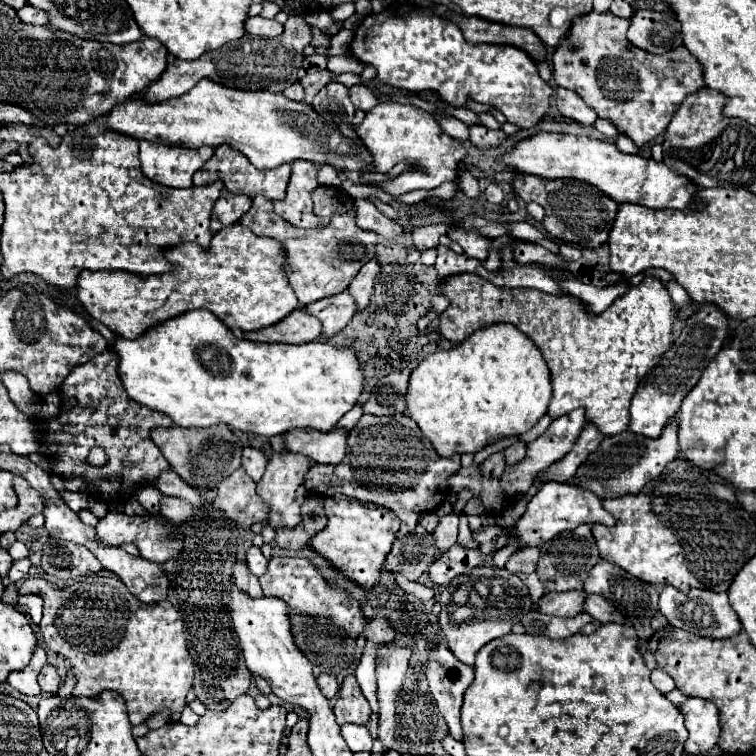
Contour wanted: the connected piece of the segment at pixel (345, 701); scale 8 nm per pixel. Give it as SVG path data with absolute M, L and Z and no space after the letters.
M348 675L340 687L340 695L336 699L334 705L334 715L338 725L346 725L346 723L356 723L356 725L366 725L372 709L368 699L362 695L356 677Z

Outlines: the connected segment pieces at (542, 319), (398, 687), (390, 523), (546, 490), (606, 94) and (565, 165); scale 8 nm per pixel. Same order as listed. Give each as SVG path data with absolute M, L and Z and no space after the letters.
M450 275L450 279L438 281L438 291L448 297L450 305L440 315L440 333L452 341L462 343L472 331L488 323L512 323L542 351L550 373L552 373L552 401L548 415L552 419L566 415L576 407L586 409L588 421L592 421L604 435L616 435L628 429L630 421L630 401L640 383L640 379L660 361L660 357L672 347L672 325L676 319L676 307L658 277L644 277L640 285L632 287L626 295L616 299L600 315L590 315L582 301L572 299L572 295L550 295L536 289L502 289L484 281L476 275Z
M386 643L380 649L376 659L376 677L378 677L378 739L384 745L384 753L390 751L396 743L396 699L402 691L406 669L408 669L408 651L400 651L394 643Z
M343 495L340 501L334 497L324 499L328 525L310 539L310 547L326 557L336 569L344 571L350 579L358 581L364 587L372 587L380 579L380 569L392 549L392 543L400 529L400 519L386 507L351 500Z
M548 481L540 487L540 491L528 501L528 507L520 519L516 519L516 525L510 529L504 529L508 539L516 539L520 547L526 545L544 545L552 537L556 537L562 531L574 531L582 523L602 523L602 525L614 525L614 517L600 505L602 501L584 487L568 485L568 483L556 483Z
M590 11L588 15L576 17L572 21L572 29L568 37L562 39L562 43L556 47L552 55L552 67L554 67L554 81L558 87L572 89L572 91L576 89L576 93L584 99L588 107L596 111L600 119L612 121L620 133L624 133L634 141L636 147L642 147L646 143L652 143L658 135L666 131L672 113L678 109L678 105L684 101L686 95L704 87L704 79L702 79L702 67L688 53L684 45L664 55L646 53L634 47L626 39L628 25L630 25L628 19L618 17L612 11L604 11L604 13Z
M542 131L518 141L500 157L500 161L522 175L538 175L542 179L578 179L602 189L616 203L628 201L650 209L686 209L698 189L690 179L670 171L664 163L656 163L640 155L626 155L620 153L614 143L578 135Z

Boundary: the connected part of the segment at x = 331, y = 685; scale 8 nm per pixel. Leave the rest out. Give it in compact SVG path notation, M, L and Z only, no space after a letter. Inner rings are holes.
M320 673L320 675L318 675L318 679L316 679L316 683L318 683L318 687L320 687L322 695L324 695L324 697L328 697L328 699L332 699L332 697L336 695L336 691L338 691L338 683L336 683L336 679L334 679L332 675Z

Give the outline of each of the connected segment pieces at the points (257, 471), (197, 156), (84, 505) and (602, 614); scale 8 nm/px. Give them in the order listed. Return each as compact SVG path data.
M244 447L242 449L242 467L246 469L246 473L258 481L264 473L264 467L266 467L266 455L260 451L260 449L254 449L254 447Z
M140 141L142 173L154 183L166 187L192 187L192 175L212 157L212 147L186 151L186 147L170 147L162 143Z
M66 491L64 495L62 495L62 499L66 501L66 505L68 507L72 507L72 511L82 511L82 509L88 509L88 499L90 497L86 497L84 493L72 493L72 491Z
M588 595L586 603L584 603L584 611L590 613L600 623L608 623L608 621L618 621L620 623L622 621L622 615L616 609L612 609L602 595Z

